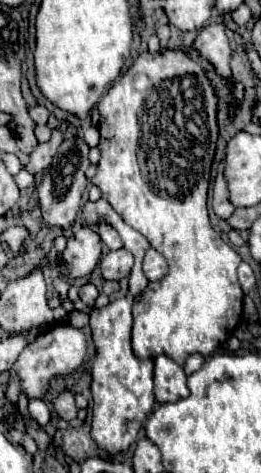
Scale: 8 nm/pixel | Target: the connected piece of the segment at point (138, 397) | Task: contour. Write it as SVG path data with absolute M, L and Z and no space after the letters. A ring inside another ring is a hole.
M100 199L96 203L86 203L84 205L84 219L88 225L96 225L100 217L110 223L122 237L124 249L128 249L134 255L134 267L130 273L130 287L128 295L124 299L116 299L108 303L102 309L92 309L90 313L90 327L92 327L92 341L96 345L96 359L92 367L92 397L94 397L94 409L92 409L92 439L106 449L108 453L120 453L128 449L144 425L146 417L150 415L154 407L154 393L152 393L152 369L154 369L154 359L138 359L132 353L130 345L130 331L132 331L132 305L138 295L144 293L148 287L148 279L142 271L142 259L144 253L150 249L148 239L138 233L136 229L128 227L120 215L110 207L108 201Z

